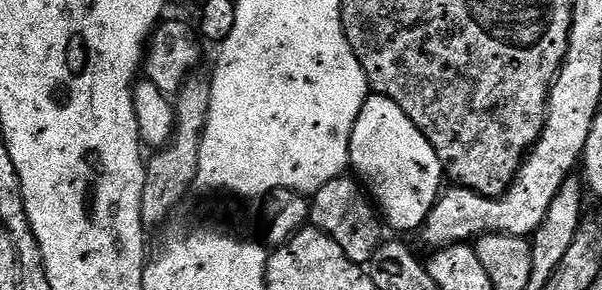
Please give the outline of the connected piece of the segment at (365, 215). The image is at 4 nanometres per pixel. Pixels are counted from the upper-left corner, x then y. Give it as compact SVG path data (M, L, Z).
M344 175L325 183L325 187L313 194L310 202L310 224L329 235L329 239L333 239L353 263L366 267L385 240L385 225L364 186L354 176Z

